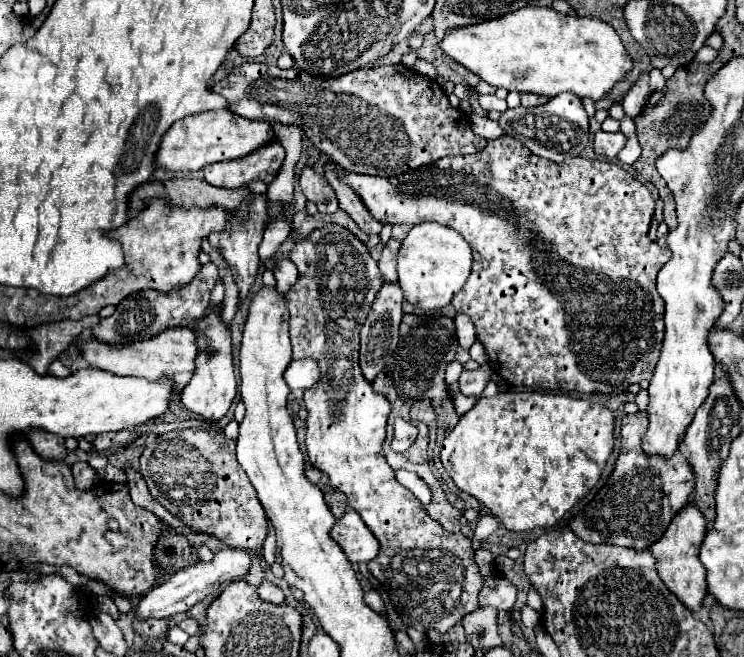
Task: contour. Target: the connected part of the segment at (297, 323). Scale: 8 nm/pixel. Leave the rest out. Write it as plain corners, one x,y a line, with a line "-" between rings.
328,223
310,237
298,241
290,255
292,263
298,267
298,281
284,295
290,313
290,339
296,357
310,357
320,365
320,381
316,387
306,389
304,403
308,409
306,419
306,451
310,463
328,475
330,487
346,495
348,507
356,509
364,519
368,529
380,543
376,559
368,563
370,573
388,591
388,597
398,611
406,627
414,627
426,635
426,631
450,631
464,615
476,611
478,593
482,589
482,575
474,561
474,551
470,549
470,539
464,533
450,533
442,529
438,521
426,515
420,501
396,481
392,467
388,465
382,443
386,439
386,419
390,415
390,403
384,395
374,393
372,385
364,379
358,365
360,347
360,327
374,303
376,293
382,287
378,263
370,257
366,245
348,229

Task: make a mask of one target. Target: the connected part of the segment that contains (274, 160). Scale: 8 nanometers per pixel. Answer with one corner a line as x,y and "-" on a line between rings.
274,141
242,159
212,163
202,171
204,179
216,187
240,189
256,179
270,183
278,175
282,161
284,161
284,149
278,141

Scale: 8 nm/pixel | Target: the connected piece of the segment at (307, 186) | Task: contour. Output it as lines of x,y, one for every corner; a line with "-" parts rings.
306,167
304,173
300,175
300,187
302,187
306,199
314,201
318,205
320,213
336,213
340,207
338,207
338,199
334,195
330,183
316,169
314,169
314,175
312,175
310,169
312,167

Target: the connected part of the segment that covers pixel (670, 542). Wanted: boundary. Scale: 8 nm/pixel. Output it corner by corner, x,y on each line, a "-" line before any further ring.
690,503
676,515
676,519
672,519
672,523
666,529
666,533
662,535
662,539
658,539
650,547
652,555
656,557
656,571
658,571
660,579
672,593
676,593
676,597
692,613
700,611
704,595
706,595
706,569
698,559
698,551
700,551
704,533
706,533
706,519
700,513
700,509
694,503

